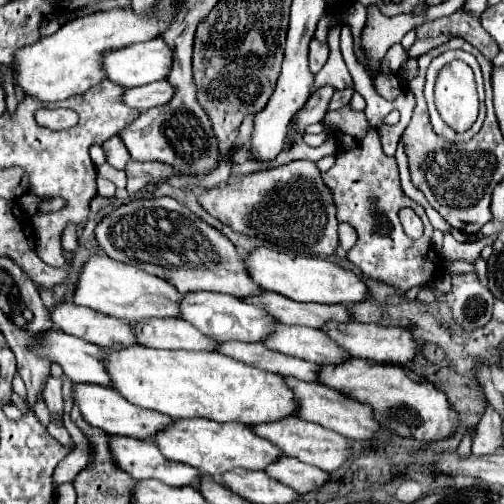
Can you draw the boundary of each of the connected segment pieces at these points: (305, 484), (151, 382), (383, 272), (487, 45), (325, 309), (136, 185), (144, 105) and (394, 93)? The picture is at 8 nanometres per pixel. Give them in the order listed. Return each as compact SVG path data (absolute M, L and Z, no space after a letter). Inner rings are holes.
M282 455L282 461L274 461L274 465L270 465L270 469L264 469L264 473L268 477L282 481L284 485L292 487L296 493L302 493L302 495L316 489L324 481L328 481L326 471L322 471L314 465L306 465L306 463L298 461L296 457L286 457L286 455Z
M142 345L122 349L104 347L104 365L112 389L126 401L160 411L172 419L208 417L214 421L238 421L244 425L276 421L294 413L296 401L284 379L256 367L248 367L222 353L202 351L166 351Z
M348 103L338 111L328 111L324 121L328 129L336 133L338 151L336 163L332 169L322 173L326 187L330 189L332 201L336 205L338 221L350 223L358 231L356 245L348 251L348 259L370 279L382 281L394 289L406 293L412 287L432 283L436 279L436 261L438 255L432 247L432 225L424 213L424 207L404 195L398 177L398 165L394 157L388 157L382 151L380 137L376 128L370 127L362 111L352 109ZM412 207L424 223L424 235L418 241L412 241L400 225L398 209Z
M460 7L456 13L428 21L420 27L416 27L416 39L428 39L428 37L440 37L440 35L452 35L452 37L462 37L470 45L478 47L480 53L486 59L494 59L498 55L498 43L490 37L486 29L482 29L482 23L476 15L468 13L464 7Z
M262 291L260 295L252 295L252 303L258 305L260 309L264 309L266 313L270 313L270 317L274 317L278 323L284 323L284 325L306 325L306 327L322 329L324 323L328 323L328 321L334 321L334 323L346 323L346 321L350 321L346 305L298 303L298 301L290 301L290 299L282 297L280 293L274 293L274 291Z
M130 161L126 165L126 173L128 173L128 193L134 195L142 191L148 183L158 183L158 181L168 179L174 173L174 169L158 161L150 161L150 163Z
M156 81L156 83L150 83L150 85L124 89L122 101L126 101L126 105L130 105L138 111L144 111L144 109L150 109L150 107L168 103L172 95L174 95L174 89L170 87L168 81Z
M380 73L380 75L374 79L374 85L376 92L382 95L383 98L387 98L387 100L395 100L403 91L403 85L396 79L396 75Z

